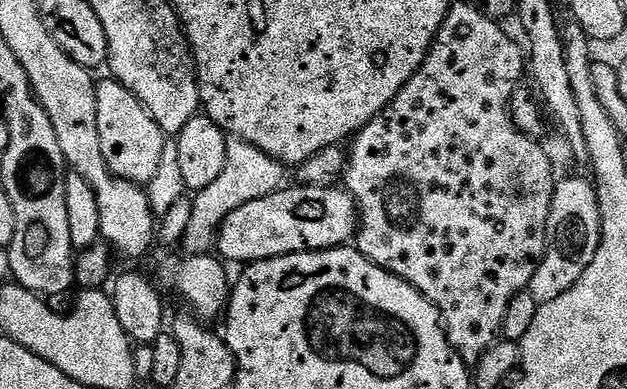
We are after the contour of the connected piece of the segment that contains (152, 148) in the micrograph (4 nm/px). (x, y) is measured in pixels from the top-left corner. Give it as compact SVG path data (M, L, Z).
M101 80L96 87L98 139L102 143L102 155L113 175L147 187L154 175L158 175L166 135L161 131L160 124L148 114L145 105L121 81L107 80Z

